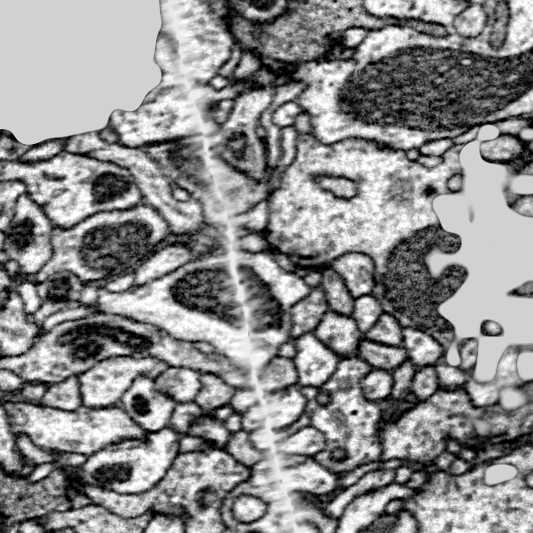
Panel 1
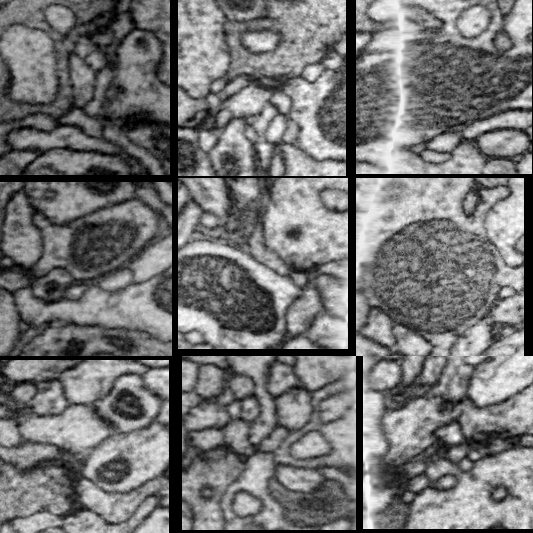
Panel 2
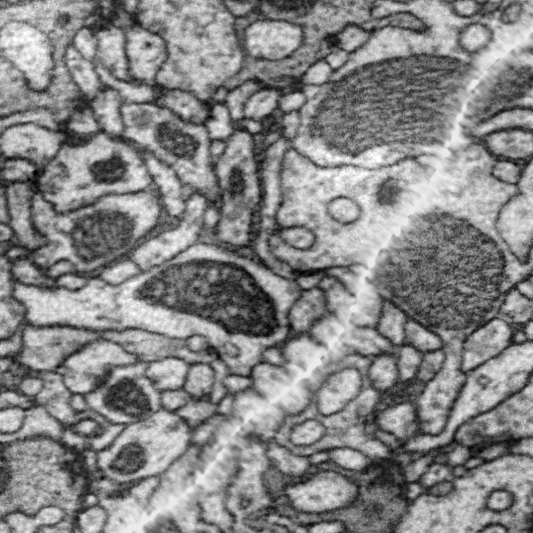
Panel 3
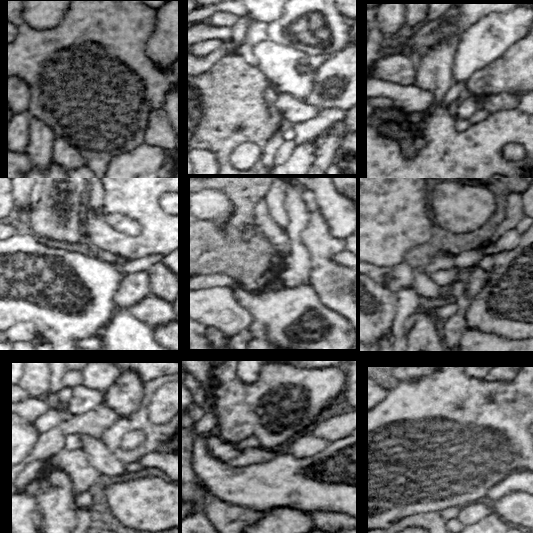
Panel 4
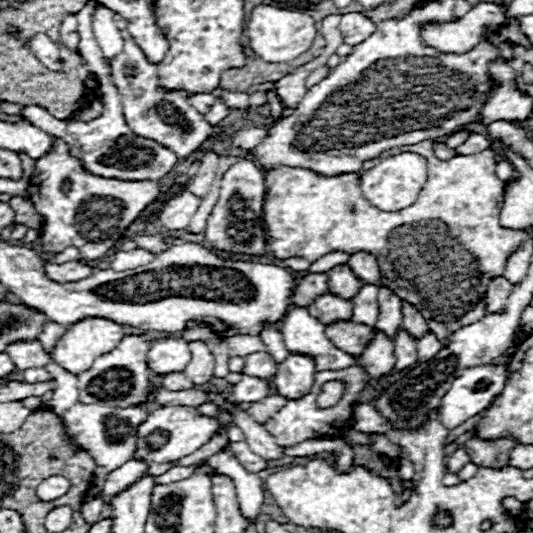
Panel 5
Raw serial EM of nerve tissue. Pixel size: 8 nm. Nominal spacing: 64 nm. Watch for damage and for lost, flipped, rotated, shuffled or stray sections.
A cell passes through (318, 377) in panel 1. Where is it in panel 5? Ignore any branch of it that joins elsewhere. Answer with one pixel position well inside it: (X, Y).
(304, 335)

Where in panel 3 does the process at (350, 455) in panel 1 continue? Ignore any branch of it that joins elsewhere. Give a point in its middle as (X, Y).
(349, 428)

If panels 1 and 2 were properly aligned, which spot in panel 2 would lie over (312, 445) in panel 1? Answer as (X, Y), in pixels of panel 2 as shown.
(319, 455)

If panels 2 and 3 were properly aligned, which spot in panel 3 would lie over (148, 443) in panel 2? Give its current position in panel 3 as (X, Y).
(153, 438)

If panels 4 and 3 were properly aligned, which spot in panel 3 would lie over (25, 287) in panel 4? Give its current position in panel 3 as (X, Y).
(199, 297)

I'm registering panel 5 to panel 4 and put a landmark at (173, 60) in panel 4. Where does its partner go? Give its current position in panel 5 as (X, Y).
(521, 237)

